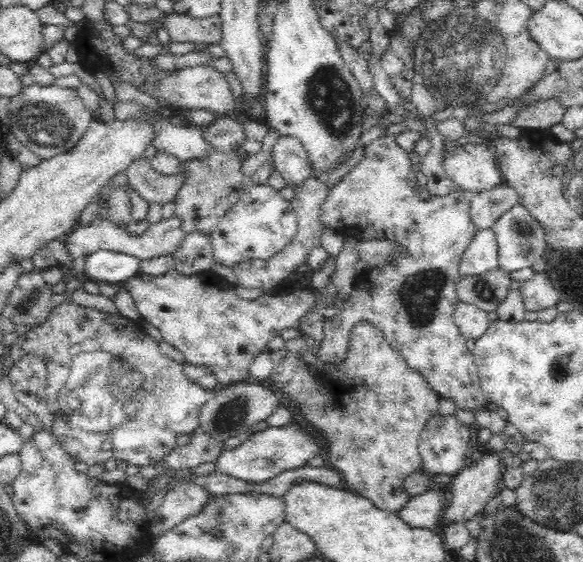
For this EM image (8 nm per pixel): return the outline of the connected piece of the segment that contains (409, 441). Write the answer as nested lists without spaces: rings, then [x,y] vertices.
[[[367,322],[356,324],[351,331],[346,357],[339,366],[331,366],[331,363],[324,363],[321,368],[308,366],[299,355],[285,347],[271,351],[270,357],[275,368],[265,385],[277,393],[282,405],[292,410],[295,422],[320,439],[320,454],[326,466],[333,466],[333,471],[339,474],[345,490],[371,500],[383,512],[401,513],[413,498],[404,486],[406,479],[423,470],[423,459],[418,449],[419,434],[426,422],[438,414],[440,398],[430,389],[427,381],[411,370],[378,328]]]

